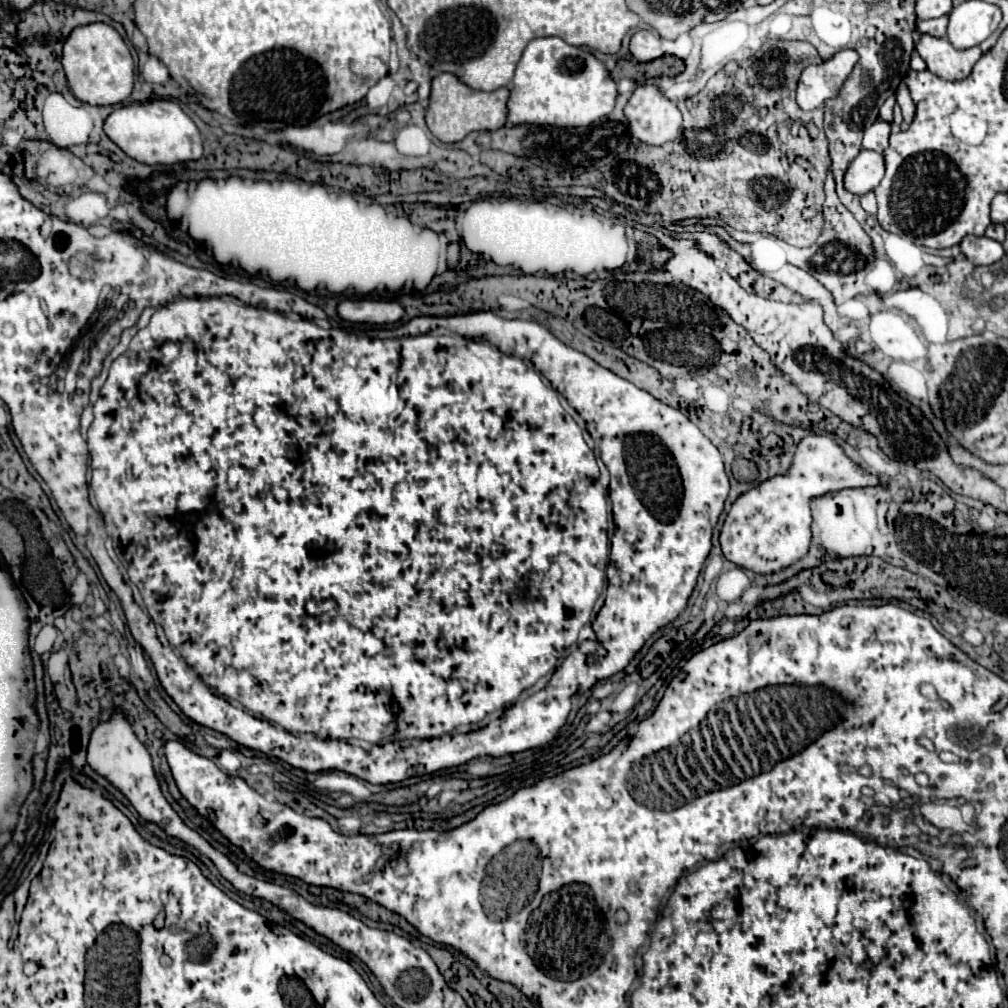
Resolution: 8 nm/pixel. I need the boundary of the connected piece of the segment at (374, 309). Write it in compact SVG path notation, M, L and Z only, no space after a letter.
M342 300L336 310L342 320L360 324L388 324L404 316L404 308L398 302L384 300Z

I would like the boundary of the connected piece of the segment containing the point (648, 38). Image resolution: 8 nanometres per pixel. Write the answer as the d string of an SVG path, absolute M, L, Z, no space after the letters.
M638 30L629 43L629 51L633 59L638 62L650 62L652 58L664 56L660 40L662 38L654 30Z

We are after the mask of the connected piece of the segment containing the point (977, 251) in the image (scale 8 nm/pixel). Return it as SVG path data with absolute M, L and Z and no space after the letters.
M968 234L966 238L962 238L960 248L966 254L966 258L970 262L974 262L976 266L990 266L1004 256L1002 244L994 242L992 238L986 238L986 236Z

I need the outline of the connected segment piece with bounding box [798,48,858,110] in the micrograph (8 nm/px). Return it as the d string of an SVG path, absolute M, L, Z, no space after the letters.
M846 48L822 64L804 68L798 82L798 106L802 110L814 110L824 106L830 98L838 98L842 84L856 64L858 52Z

